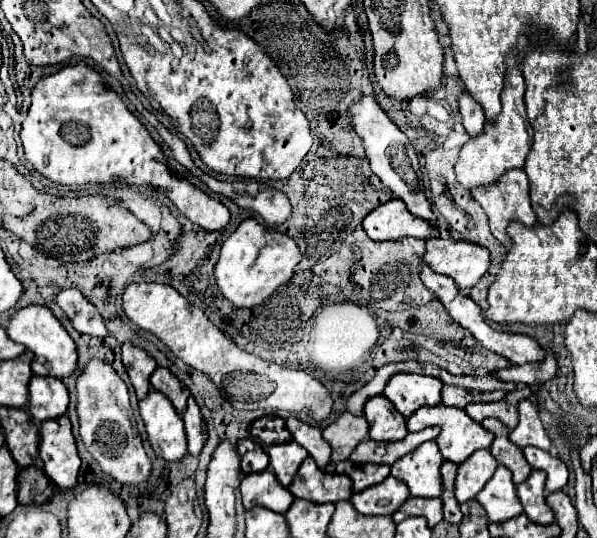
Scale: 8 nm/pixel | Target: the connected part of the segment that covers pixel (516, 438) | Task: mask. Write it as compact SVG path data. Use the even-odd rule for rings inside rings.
M521 400L517 406L517 412L519 412L519 424L515 430L509 432L509 440L519 448L537 446L541 450L549 450L551 440L539 420L537 406L531 400Z

